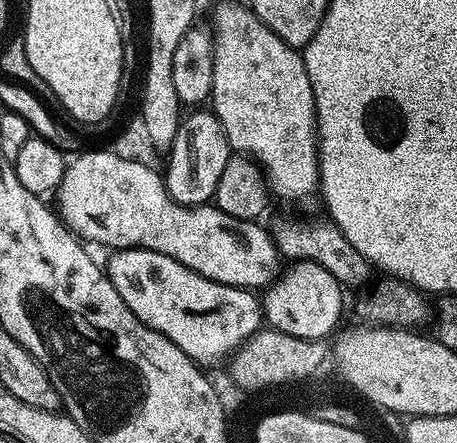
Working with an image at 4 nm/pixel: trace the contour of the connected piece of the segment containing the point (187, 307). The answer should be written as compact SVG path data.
M200 276L198 283L194 279L190 287L168 289L166 295L154 293L162 301L154 303L152 311L140 311L141 321L166 335L183 353L193 359L198 357L197 353L208 349L214 353L231 352L261 326L262 305L251 290L218 283L215 287L210 287L212 282Z

